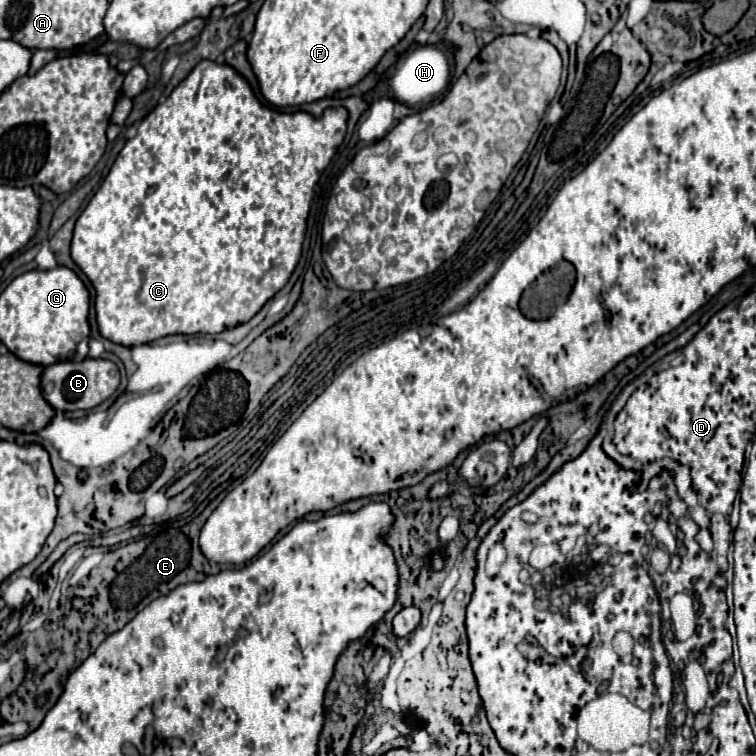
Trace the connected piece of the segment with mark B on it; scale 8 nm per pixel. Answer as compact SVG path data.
M83 359L83 361L63 361L43 369L41 373L41 393L45 401L57 411L77 411L93 409L107 401L119 387L119 369L113 361L105 359Z

